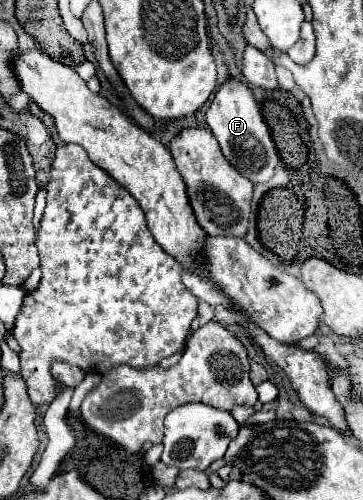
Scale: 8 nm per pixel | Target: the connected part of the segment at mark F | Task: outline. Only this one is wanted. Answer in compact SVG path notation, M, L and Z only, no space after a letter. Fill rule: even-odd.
M227 79L223 83L223 87L215 93L211 107L207 109L207 125L219 141L225 159L251 183L267 183L273 177L273 171L279 163L279 153L271 139L269 127L261 115L261 109L245 83L239 83L235 79Z

